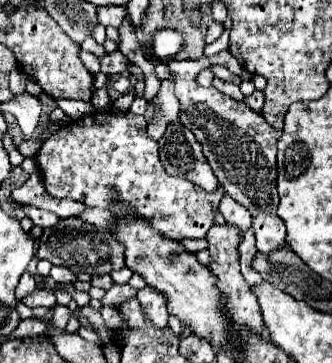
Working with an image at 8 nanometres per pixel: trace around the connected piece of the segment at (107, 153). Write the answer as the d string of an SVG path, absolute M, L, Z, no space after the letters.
M113 108L103 112L93 112L87 118L61 126L39 148L37 164L45 174L45 190L53 198L71 198L71 200L83 202L85 206L97 206L97 208L111 208L113 198L119 198L119 204L113 206L115 212L119 212L123 202L123 206L131 206L157 232L161 232L163 236L171 240L205 238L207 230L215 224L213 218L215 218L215 212L219 210L221 196L225 194L221 186L217 186L215 192L205 192L203 188L189 184L189 180L185 178L169 176L159 160L159 144L147 134L145 116L137 116L133 112L117 114Z

